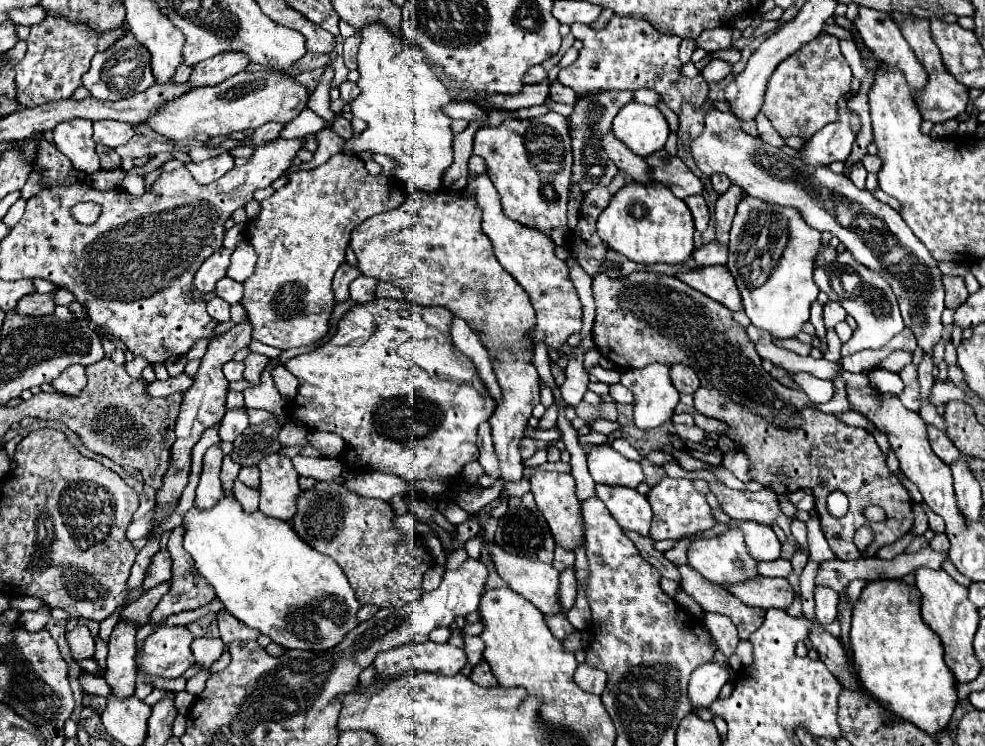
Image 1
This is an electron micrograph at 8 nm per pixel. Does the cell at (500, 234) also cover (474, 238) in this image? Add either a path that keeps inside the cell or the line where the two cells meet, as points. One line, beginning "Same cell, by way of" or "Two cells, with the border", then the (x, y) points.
Two cells, with the border (467, 188), (474, 191), (478, 206), (481, 208), (482, 228), (485, 235), (491, 240), (496, 260), (529, 294), (533, 307)

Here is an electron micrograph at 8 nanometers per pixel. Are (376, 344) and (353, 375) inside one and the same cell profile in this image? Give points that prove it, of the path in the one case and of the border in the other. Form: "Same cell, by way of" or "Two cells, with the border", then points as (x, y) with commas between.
Same cell, by way of (370, 363)

